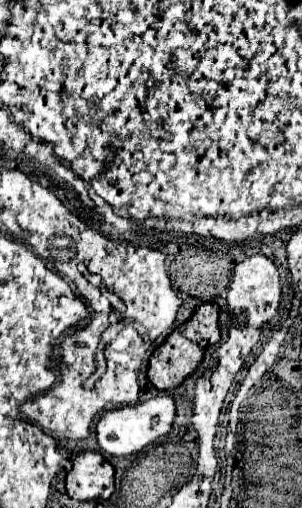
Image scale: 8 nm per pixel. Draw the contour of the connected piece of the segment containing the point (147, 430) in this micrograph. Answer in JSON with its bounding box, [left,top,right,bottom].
[96,396,176,456]

